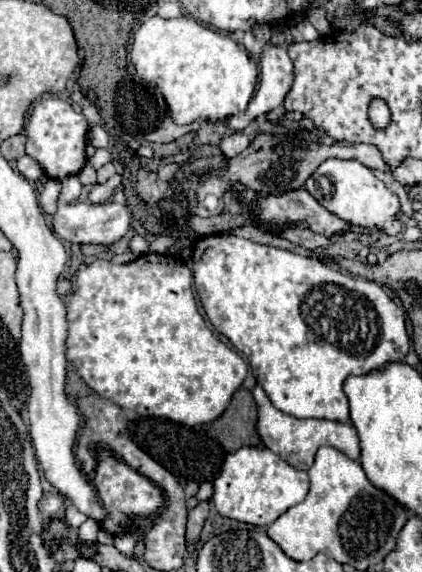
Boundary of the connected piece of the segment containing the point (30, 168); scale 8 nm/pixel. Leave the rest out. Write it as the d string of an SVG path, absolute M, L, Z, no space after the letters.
M28 154L18 160L18 170L20 170L20 174L22 174L26 180L30 180L30 182L36 182L36 180L39 180L40 176L42 176L40 164L38 164L32 156L28 156Z

